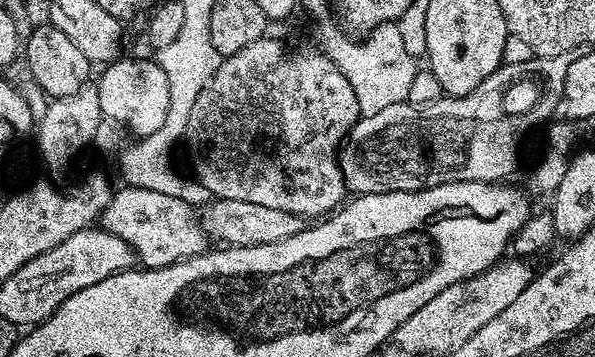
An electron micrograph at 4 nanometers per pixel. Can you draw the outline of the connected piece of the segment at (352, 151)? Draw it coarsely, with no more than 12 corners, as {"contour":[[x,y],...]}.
{"contour":[[575,53],[362,116],[338,165],[359,196],[505,181]]}

